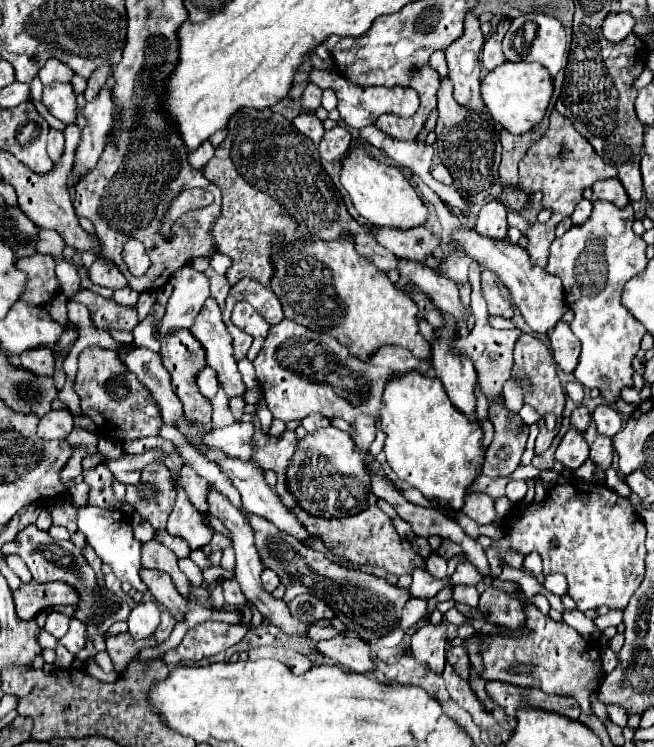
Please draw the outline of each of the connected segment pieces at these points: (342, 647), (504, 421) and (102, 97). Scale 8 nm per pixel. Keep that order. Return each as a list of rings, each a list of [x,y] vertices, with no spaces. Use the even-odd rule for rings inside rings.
[[[335,636],[331,640],[319,640],[315,644],[317,652],[331,658],[335,664],[345,666],[351,672],[375,674],[375,658],[367,650],[367,642],[359,636]]]
[[[491,400],[487,412],[493,422],[495,436],[485,452],[483,474],[491,478],[509,476],[521,462],[529,428],[523,424],[519,414],[505,406],[503,400]]]
[[[107,84],[107,88],[103,88],[103,92],[85,106],[87,126],[81,134],[81,142],[75,154],[75,180],[83,172],[91,170],[101,158],[103,148],[107,144],[107,136],[113,126],[113,112],[115,108],[111,104],[111,84]]]

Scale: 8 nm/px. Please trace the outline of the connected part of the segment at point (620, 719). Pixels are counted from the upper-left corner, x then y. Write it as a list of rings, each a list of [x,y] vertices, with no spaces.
[[[606,705],[607,712],[611,721],[621,728],[624,728],[627,725],[627,720],[629,715],[626,713],[627,711],[619,705]]]

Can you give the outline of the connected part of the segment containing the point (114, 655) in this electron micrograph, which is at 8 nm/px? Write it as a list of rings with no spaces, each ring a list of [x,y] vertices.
[[[129,632],[109,636],[107,638],[107,654],[115,666],[115,672],[121,674],[129,666],[129,662],[137,656],[137,652],[147,648],[147,644],[149,644],[149,648],[155,648],[157,646],[155,636],[149,636],[145,640],[135,640]]]

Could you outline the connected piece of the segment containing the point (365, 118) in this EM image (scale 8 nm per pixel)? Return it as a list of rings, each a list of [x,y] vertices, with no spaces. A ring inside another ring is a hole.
[[[313,68],[310,72],[310,81],[323,86],[323,88],[333,88],[337,92],[339,104],[337,110],[341,112],[341,120],[351,126],[351,128],[363,128],[373,124],[381,114],[395,114],[399,118],[411,118],[417,108],[419,108],[419,96],[413,88],[385,88],[385,86],[373,86],[373,88],[361,88],[347,78],[343,78],[338,72],[319,71]]]

